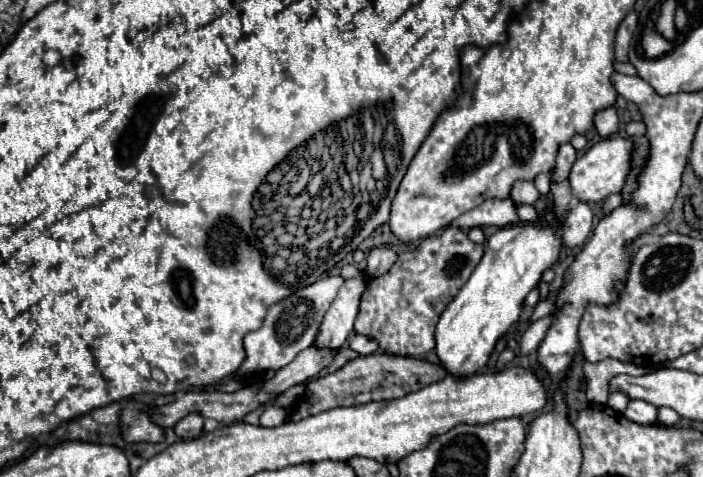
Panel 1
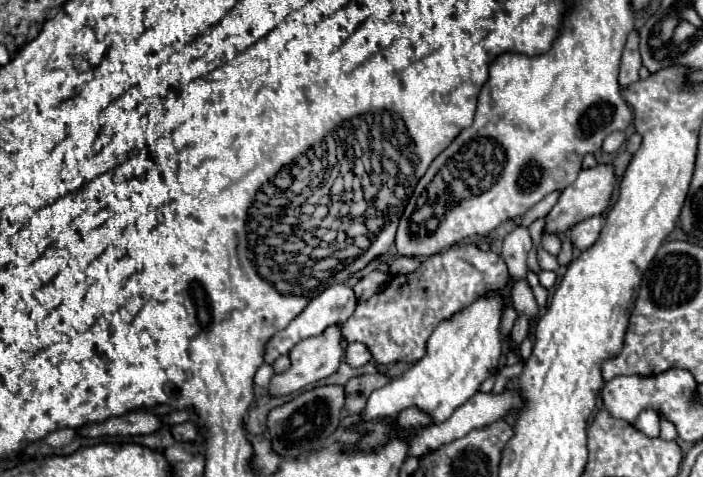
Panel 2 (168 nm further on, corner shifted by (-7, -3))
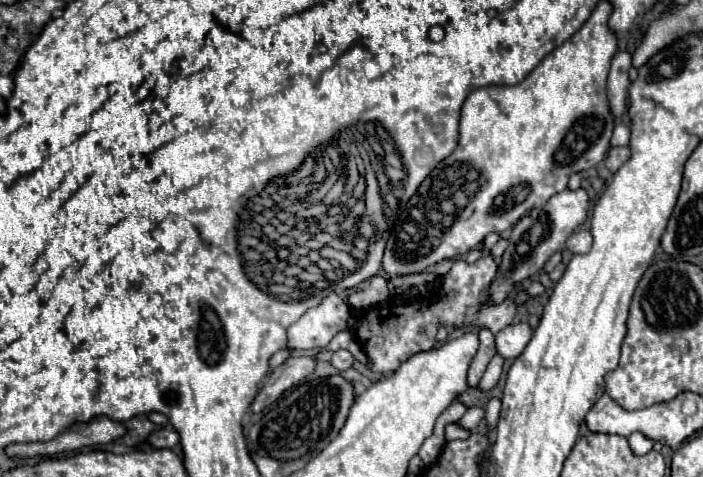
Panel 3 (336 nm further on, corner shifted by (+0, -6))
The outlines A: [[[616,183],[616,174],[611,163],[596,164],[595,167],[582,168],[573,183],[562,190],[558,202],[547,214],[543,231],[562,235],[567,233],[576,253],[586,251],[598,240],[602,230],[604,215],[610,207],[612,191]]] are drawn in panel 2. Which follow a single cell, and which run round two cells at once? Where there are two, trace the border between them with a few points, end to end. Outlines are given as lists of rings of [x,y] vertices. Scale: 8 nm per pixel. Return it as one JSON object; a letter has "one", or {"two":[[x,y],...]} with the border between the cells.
{"A":{"two":[[603,216],[592,215],[579,220],[567,233]]}}

